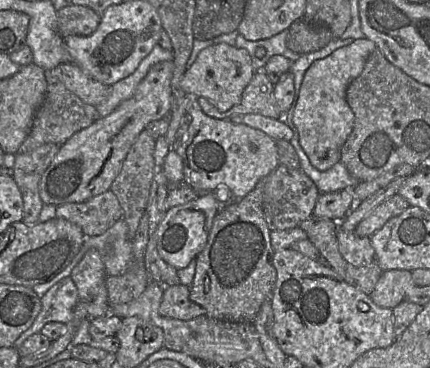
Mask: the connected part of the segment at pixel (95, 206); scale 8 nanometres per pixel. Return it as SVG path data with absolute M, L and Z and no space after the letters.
M110 190L85 202L65 203L56 207L56 218L76 224L85 236L101 235L116 221L123 219L122 207Z

